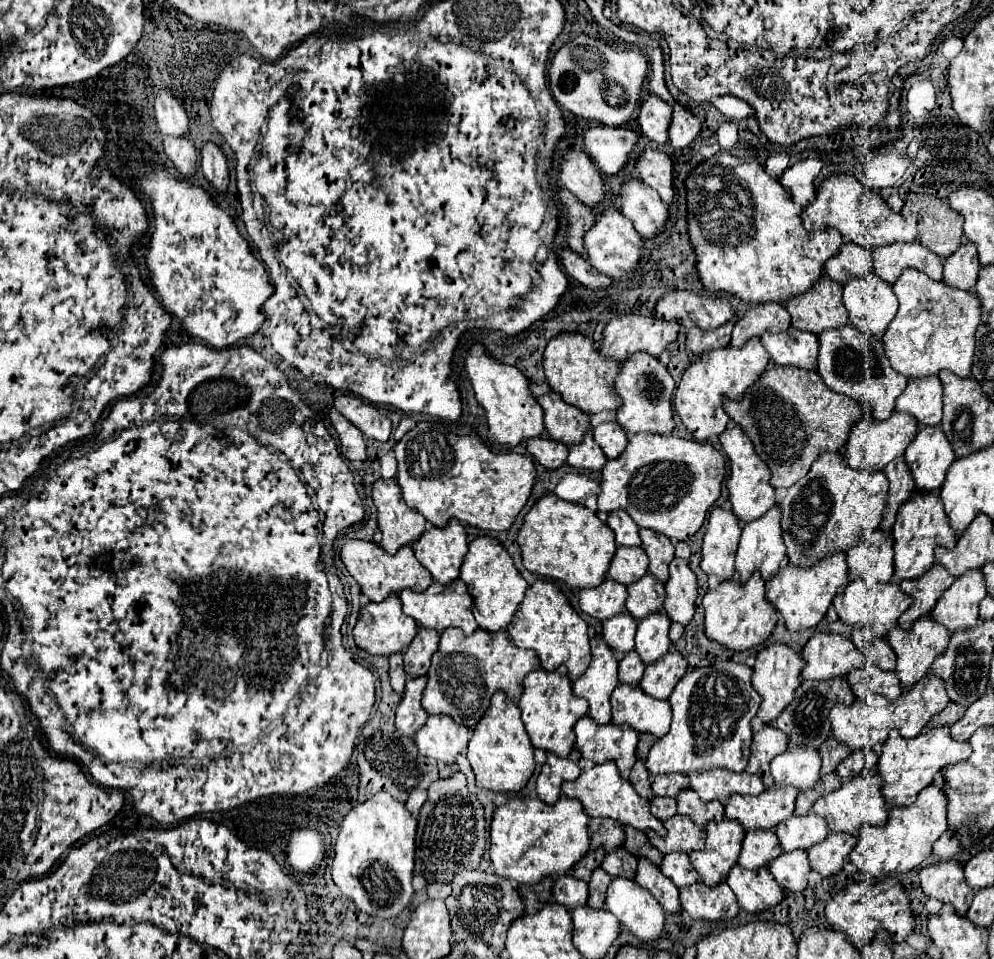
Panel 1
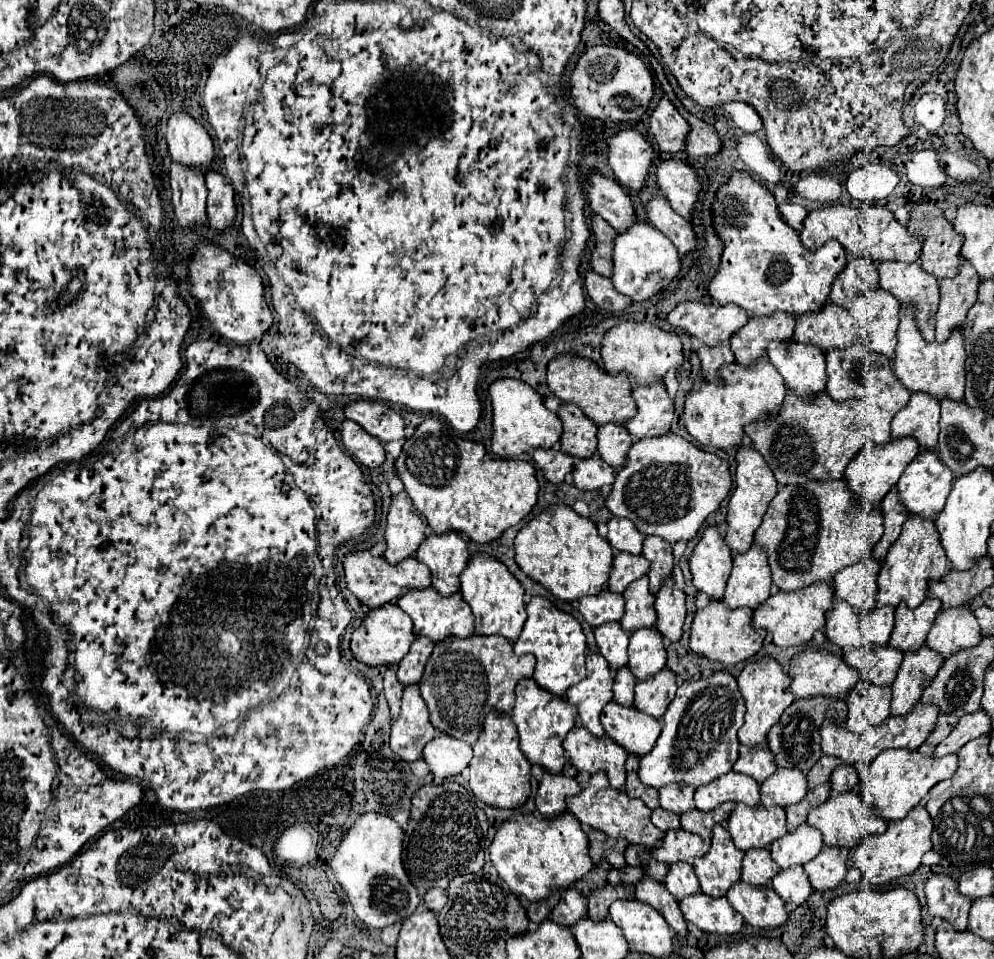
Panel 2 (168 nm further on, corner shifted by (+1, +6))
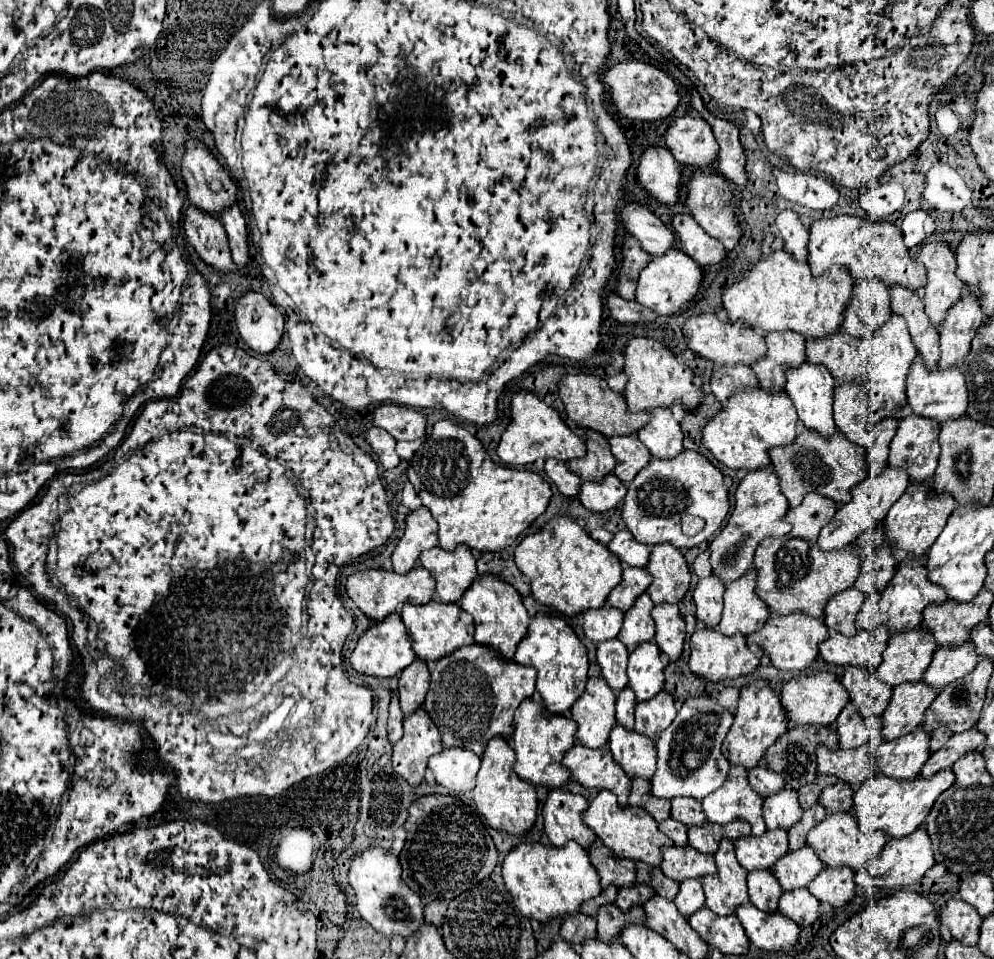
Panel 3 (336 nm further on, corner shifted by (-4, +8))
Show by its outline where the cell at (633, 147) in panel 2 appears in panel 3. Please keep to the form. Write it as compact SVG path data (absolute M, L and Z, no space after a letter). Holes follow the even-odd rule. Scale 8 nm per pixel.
M645 147L639 165L637 181L661 203L675 203L679 197L679 163L673 159L671 151L665 147Z

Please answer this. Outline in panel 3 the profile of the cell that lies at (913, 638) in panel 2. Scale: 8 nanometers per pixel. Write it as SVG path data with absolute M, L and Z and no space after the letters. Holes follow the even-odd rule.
M923 625L913 629L913 631L899 631L895 635L889 637L887 641L887 649L883 651L883 663L881 667L877 669L877 677L885 683L891 683L893 687L899 685L899 683L905 683L905 681L919 681L925 673L925 669L929 667L931 663L931 655L933 651L937 649L937 643L931 635L931 631L927 631Z

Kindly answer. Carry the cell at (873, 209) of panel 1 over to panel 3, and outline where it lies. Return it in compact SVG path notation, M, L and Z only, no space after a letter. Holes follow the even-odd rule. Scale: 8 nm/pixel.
M837 215L831 219L813 221L807 249L807 261L813 275L821 275L831 265L839 263L857 279L877 277L889 285L905 285L909 289L919 289L925 285L925 265L909 255L901 231L889 221L867 221L857 215Z

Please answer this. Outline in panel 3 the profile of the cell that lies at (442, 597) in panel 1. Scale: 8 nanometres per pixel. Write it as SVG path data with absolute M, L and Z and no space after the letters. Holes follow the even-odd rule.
M429 601L425 605L413 605L405 603L401 611L403 623L411 635L413 649L419 659L435 661L441 655L447 655L449 651L455 651L457 647L475 643L475 623L473 617L459 605L459 603L441 603L441 601Z

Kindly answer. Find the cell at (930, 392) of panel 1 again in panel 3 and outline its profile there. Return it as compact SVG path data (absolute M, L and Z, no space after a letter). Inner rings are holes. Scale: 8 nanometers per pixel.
M921 415L901 419L891 441L889 465L905 467L911 481L927 481L937 467L939 423Z

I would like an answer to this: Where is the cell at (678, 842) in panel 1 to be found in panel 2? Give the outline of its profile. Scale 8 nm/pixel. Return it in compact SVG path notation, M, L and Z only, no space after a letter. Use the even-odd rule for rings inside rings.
M666 831L666 837L658 849L652 849L652 857L666 865L694 863L696 857L708 853L710 841L694 837L688 831Z

